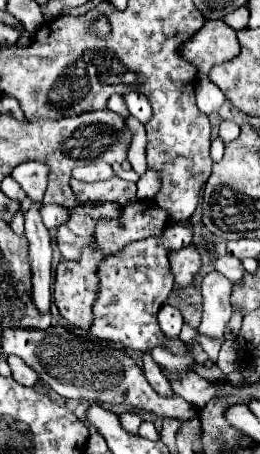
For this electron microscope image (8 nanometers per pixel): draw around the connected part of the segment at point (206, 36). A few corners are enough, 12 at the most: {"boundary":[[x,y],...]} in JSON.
{"boundary":[[207,21],[185,45],[201,73],[241,51],[237,29]]}

